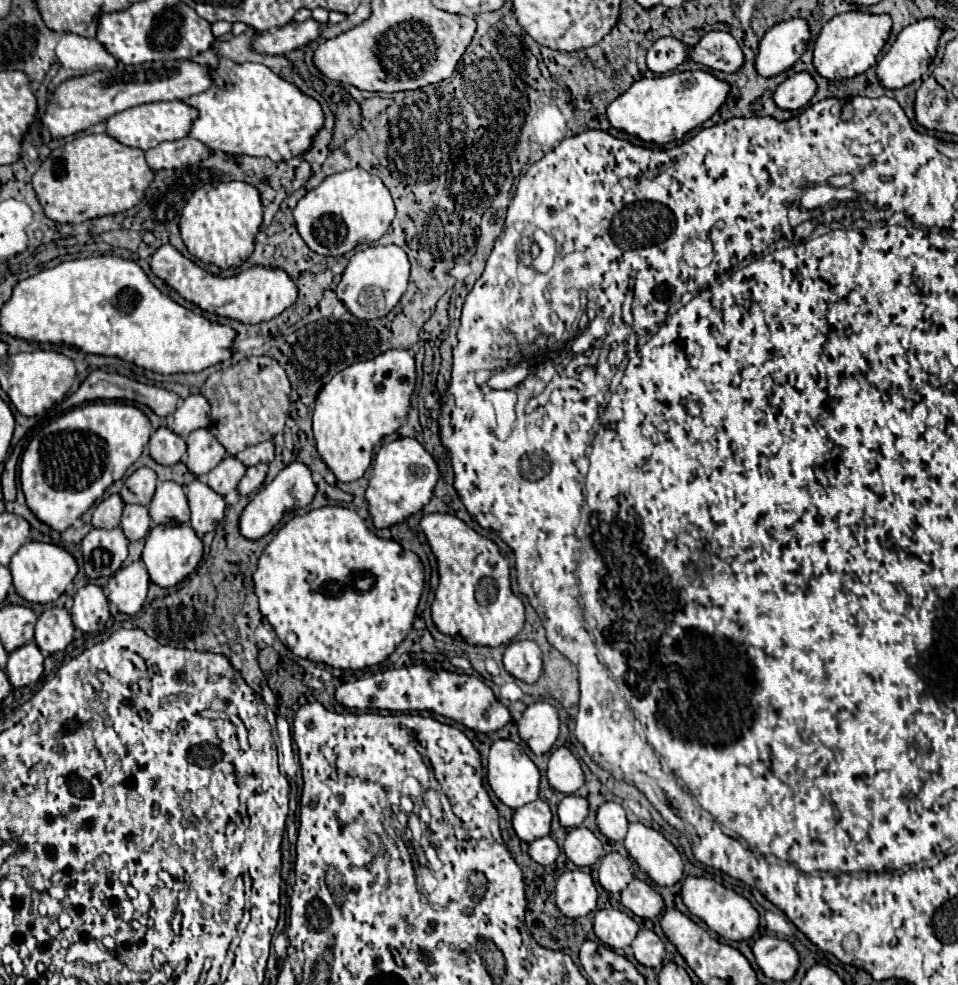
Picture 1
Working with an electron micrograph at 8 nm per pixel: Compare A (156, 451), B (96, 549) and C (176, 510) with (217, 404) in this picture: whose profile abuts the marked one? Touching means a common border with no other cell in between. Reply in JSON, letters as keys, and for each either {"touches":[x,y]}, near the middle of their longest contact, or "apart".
{"A":"apart","B":"apart","C":"apart"}

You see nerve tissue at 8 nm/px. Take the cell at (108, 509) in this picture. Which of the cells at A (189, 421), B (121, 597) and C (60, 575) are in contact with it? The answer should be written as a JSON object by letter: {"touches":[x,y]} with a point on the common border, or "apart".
{"A":"apart","B":"apart","C":"apart"}

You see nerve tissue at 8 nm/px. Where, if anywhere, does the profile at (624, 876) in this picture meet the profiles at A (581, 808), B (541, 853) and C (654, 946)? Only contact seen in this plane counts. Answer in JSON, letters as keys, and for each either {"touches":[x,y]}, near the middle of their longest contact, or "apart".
{"A":"apart","B":"apart","C":"apart"}

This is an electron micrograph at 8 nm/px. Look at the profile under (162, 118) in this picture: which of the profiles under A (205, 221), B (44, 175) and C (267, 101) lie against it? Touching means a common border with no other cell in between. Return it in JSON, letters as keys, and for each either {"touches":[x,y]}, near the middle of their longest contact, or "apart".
{"A":"apart","B":{"touches":[124,143]},"C":{"touches":[196,118]}}

